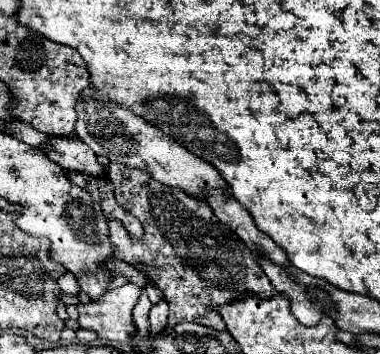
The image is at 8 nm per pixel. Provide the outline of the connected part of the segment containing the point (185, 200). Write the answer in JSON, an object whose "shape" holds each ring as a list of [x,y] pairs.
{"shape":[[[122,163],[106,165],[104,173],[114,183],[116,201],[144,225],[144,237],[140,241],[132,241],[128,235],[118,235],[118,225],[122,225],[120,221],[110,221],[112,255],[142,271],[146,279],[162,291],[164,301],[170,307],[164,333],[170,333],[172,327],[182,321],[226,331],[226,325],[216,311],[218,305],[238,301],[248,295],[258,295],[262,299],[272,297],[274,289],[256,263],[252,251],[232,229],[226,229],[226,225],[214,217],[204,199],[188,195],[182,189],[166,187],[154,181],[150,173]]]}

